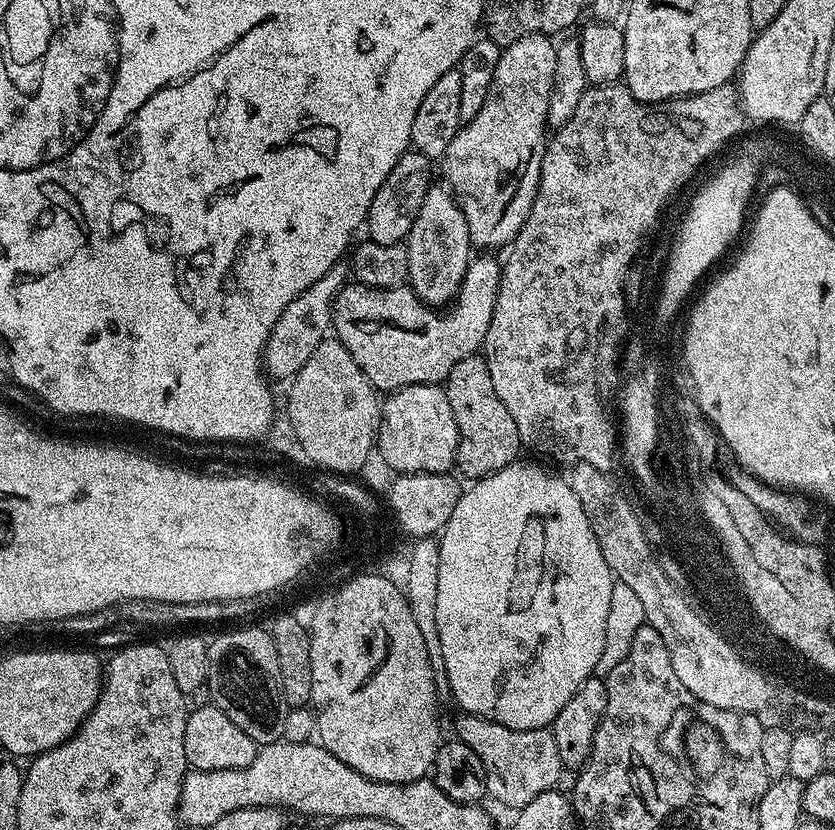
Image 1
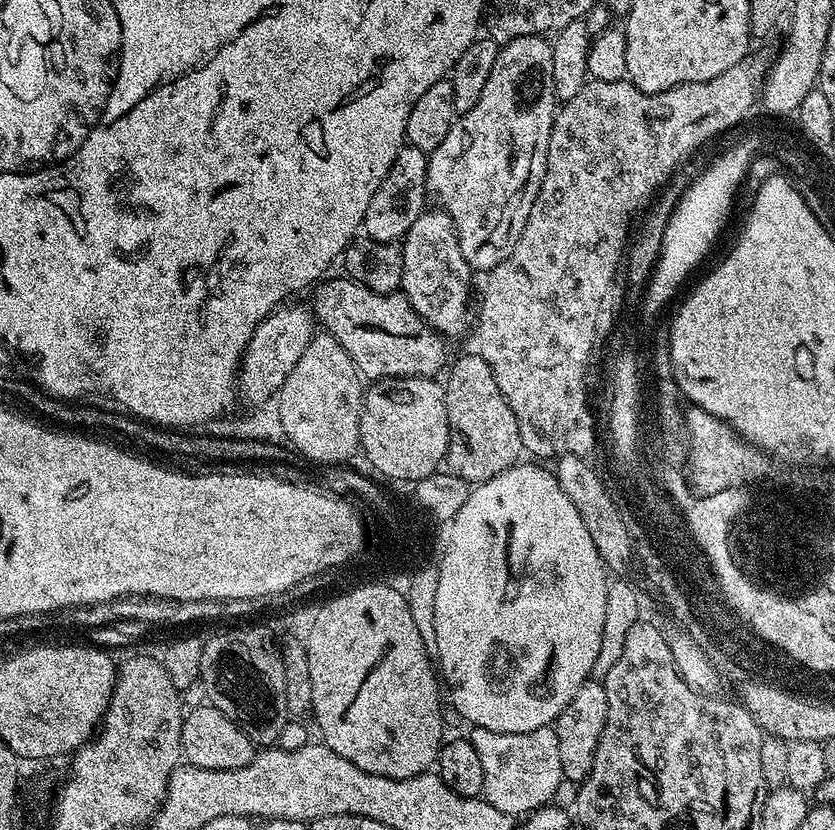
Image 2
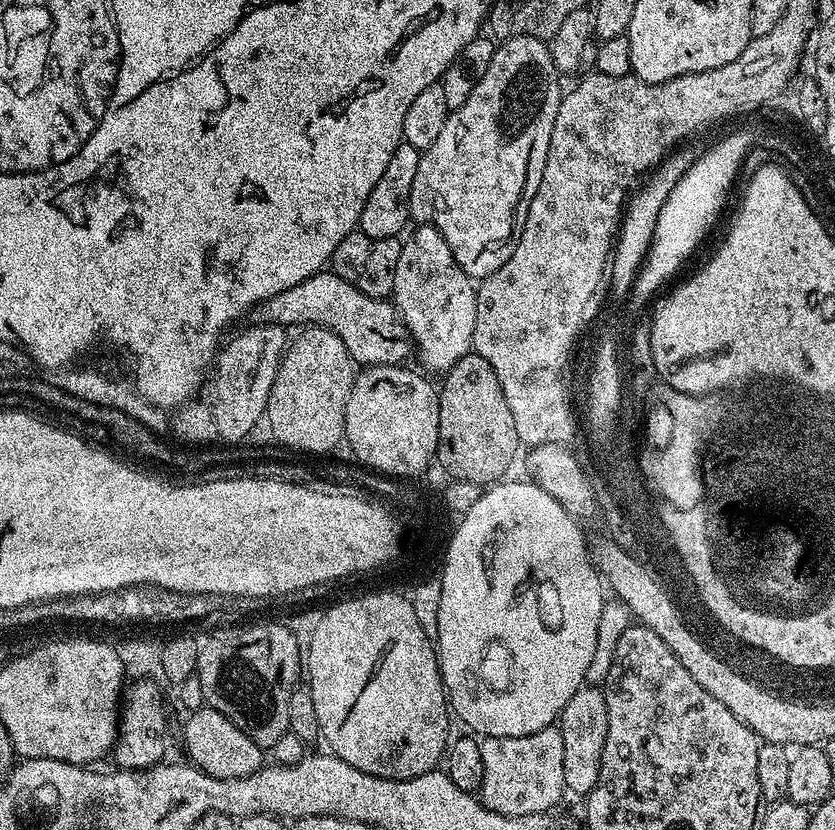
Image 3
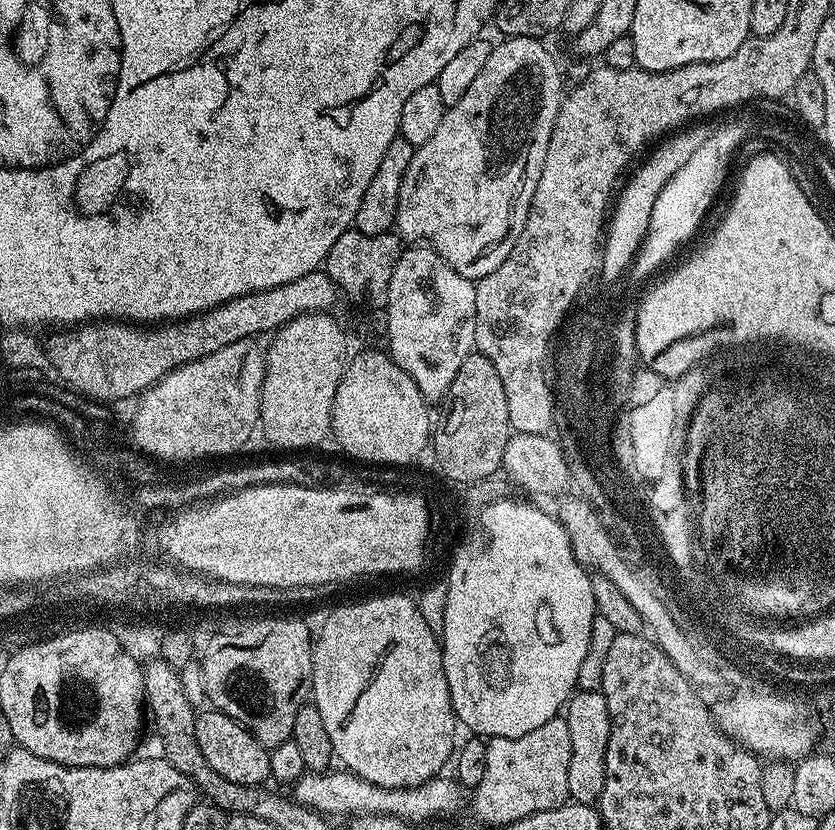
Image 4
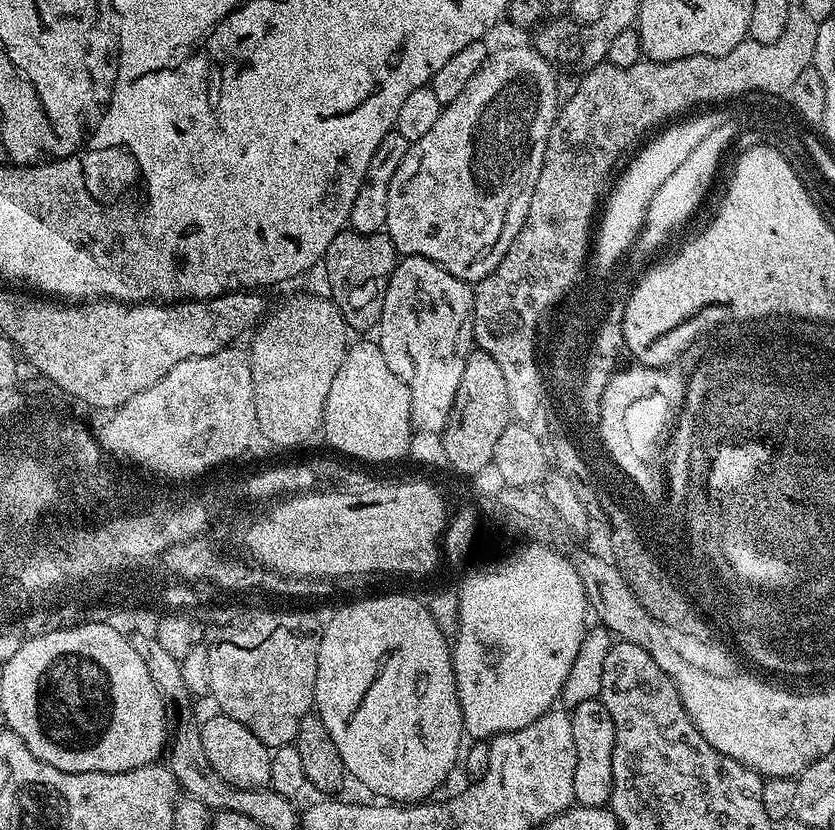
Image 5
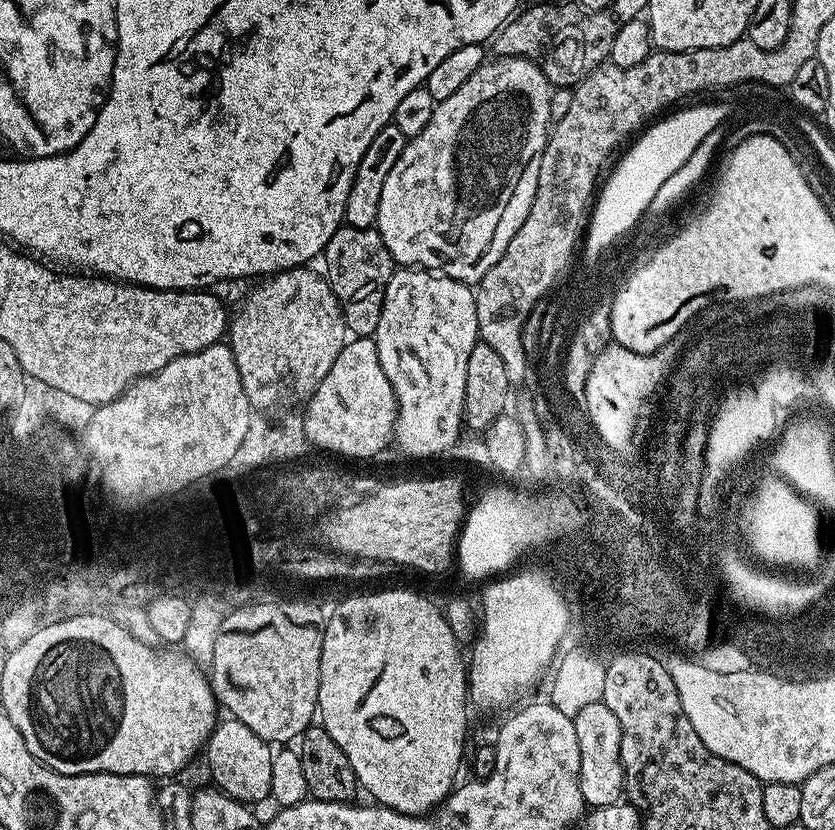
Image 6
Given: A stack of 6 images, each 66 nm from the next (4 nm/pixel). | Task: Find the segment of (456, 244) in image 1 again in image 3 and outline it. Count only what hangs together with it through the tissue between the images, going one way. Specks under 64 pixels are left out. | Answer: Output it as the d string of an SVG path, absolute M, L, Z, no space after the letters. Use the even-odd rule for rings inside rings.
M420 224L412 232L412 237L400 245L398 266L394 274L394 286L391 299L394 307L400 313L404 326L408 330L414 352L420 355L420 360L429 368L429 373L443 374L449 372L467 352L472 351L474 338L474 322L476 321L476 290L473 277L467 276L458 266L454 254L442 238L440 231L431 224Z

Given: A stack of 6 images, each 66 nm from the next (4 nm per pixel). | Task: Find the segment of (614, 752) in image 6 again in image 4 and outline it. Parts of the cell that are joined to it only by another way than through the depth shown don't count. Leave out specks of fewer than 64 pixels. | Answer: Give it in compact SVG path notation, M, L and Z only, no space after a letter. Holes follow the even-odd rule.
M598 690L595 692L577 691L569 699L563 713L566 726L570 726L570 775L566 778L568 795L575 803L595 805L602 794L602 786L606 786L606 746L610 742L610 706L606 706L606 698Z

